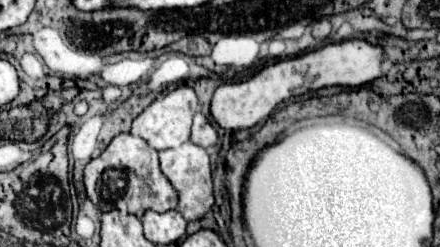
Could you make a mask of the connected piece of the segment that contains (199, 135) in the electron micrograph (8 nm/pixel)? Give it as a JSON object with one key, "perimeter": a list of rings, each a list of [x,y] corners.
{"perimeter":[[[195,114],[195,118],[193,118],[191,142],[201,148],[209,148],[217,142],[217,132],[215,132],[213,124],[203,114]]]}

